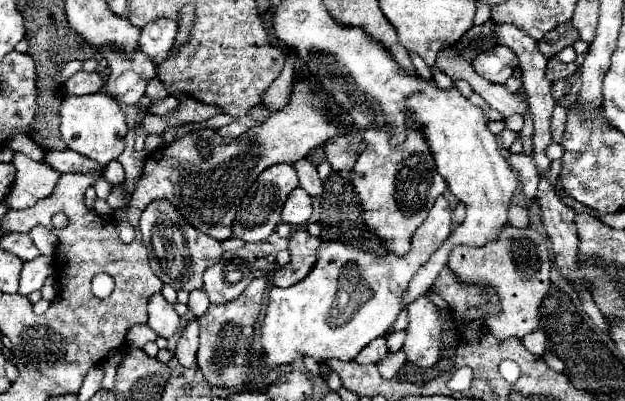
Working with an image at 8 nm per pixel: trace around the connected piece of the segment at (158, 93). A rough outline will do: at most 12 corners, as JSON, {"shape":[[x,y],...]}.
{"shape":[[151,78],[147,84],[147,96],[153,102],[163,100],[167,90],[159,78]]}

